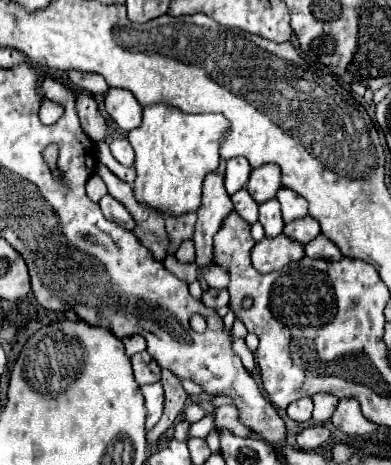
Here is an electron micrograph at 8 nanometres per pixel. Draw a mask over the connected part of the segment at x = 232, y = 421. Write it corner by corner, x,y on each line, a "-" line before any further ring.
220,406
214,410
214,426
232,430
234,436
248,436
252,434
240,420
238,420
238,410
234,406

